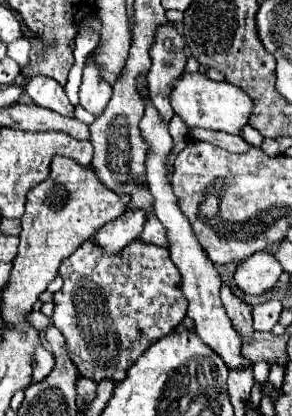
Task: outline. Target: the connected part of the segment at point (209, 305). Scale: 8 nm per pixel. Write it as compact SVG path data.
M142 82L142 94L144 94L144 102L146 102L146 114L140 120L140 130L144 140L150 144L150 152L148 152L148 160L146 160L146 168L148 168L148 186L154 200L154 214L158 216L158 220L164 224L164 228L168 230L168 240L170 240L170 258L176 264L176 268L182 274L182 292L188 298L188 312L186 316L194 320L196 328L194 332L198 334L198 338L210 346L230 370L246 370L250 366L250 362L242 356L242 340L236 334L236 330L232 330L232 324L228 320L228 314L220 302L220 274L216 270L216 266L212 264L212 260L208 260L206 252L202 250L202 246L198 244L192 226L188 222L188 218L180 212L178 208L178 200L172 194L172 184L168 182L168 168L166 168L166 158L168 152L172 150L172 138L168 134L168 124L164 124L156 112L156 108L150 102L148 96L148 88L144 88Z

